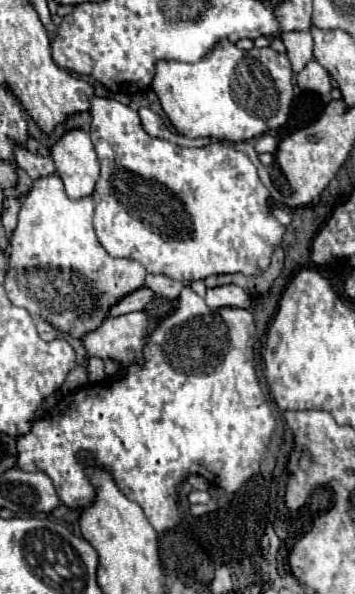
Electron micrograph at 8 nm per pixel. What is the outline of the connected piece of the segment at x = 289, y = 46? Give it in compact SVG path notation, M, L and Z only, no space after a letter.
M292 31L292 33L282 33L282 43L286 45L288 59L290 59L292 72L294 75L312 59L312 35L308 31Z

